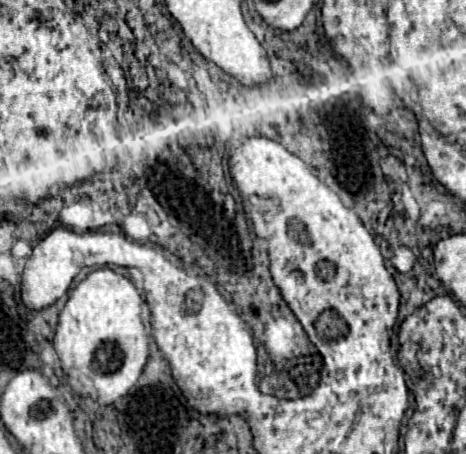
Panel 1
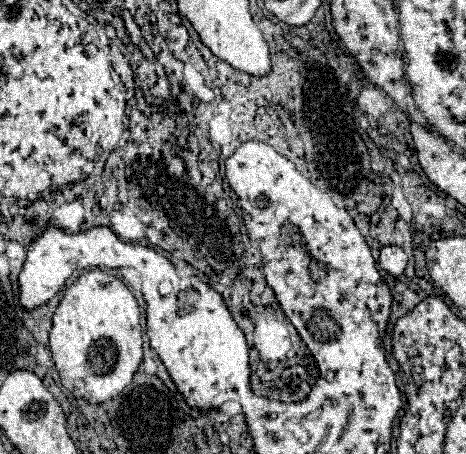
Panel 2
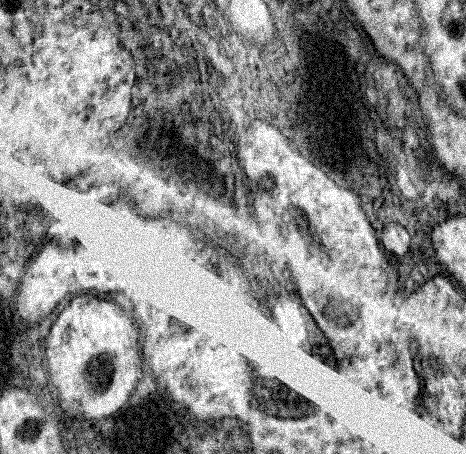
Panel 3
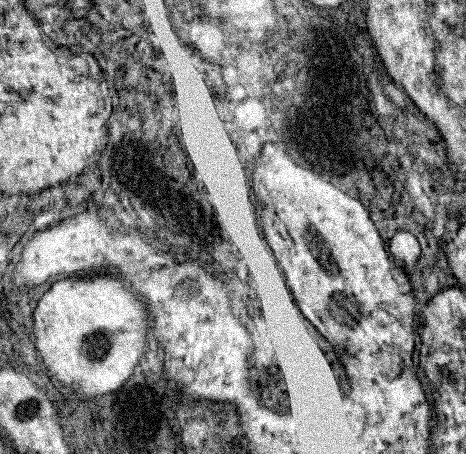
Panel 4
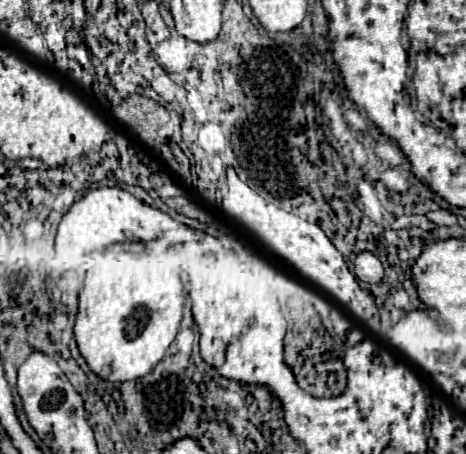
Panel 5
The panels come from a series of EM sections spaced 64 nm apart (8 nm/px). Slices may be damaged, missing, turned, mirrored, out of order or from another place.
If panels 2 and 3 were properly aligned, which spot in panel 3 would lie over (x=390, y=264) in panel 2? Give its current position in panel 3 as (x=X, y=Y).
(x=395, y=246)

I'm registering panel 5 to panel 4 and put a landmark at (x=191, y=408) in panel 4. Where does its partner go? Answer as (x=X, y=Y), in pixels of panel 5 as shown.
(x=219, y=394)

